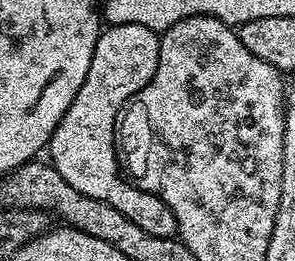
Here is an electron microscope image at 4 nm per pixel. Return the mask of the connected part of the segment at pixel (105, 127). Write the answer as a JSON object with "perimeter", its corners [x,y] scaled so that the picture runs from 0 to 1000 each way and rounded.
{"perimeter":[[[400,92],[369,96],[342,111],[339,146],[319,184],[319,215],[305,230],[305,276],[292,276],[292,307],[278,307],[278,337],[264,337],[264,368],[224,414],[224,444],[190,479],[190,502],[176,513],[176,540],[163,548],[156,575],[169,594],[176,636],[210,659],[210,690],[264,720],[264,736],[292,751],[319,751],[319,766],[359,766],[414,828],[454,843],[468,874],[508,889],[508,904],[549,904],[576,912],[597,897],[597,847],[590,812],[563,797],[563,782],[536,751],[502,743],[471,713],[427,690],[414,663],[410,625],[400,617],[400,456],[420,402],[447,379],[522,291],[536,261],[536,199],[542,195],[542,130],[532,119],[495,107],[481,92]]]}

